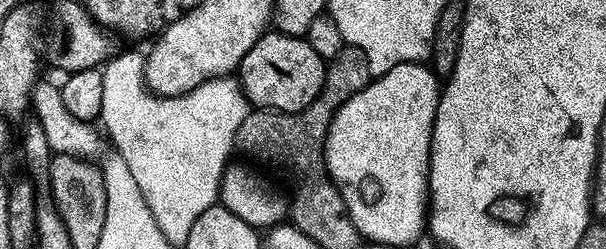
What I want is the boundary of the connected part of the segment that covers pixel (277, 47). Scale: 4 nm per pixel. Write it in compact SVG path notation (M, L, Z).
M266 31L240 60L238 80L244 96L257 109L296 113L310 107L322 91L326 63L304 37Z

